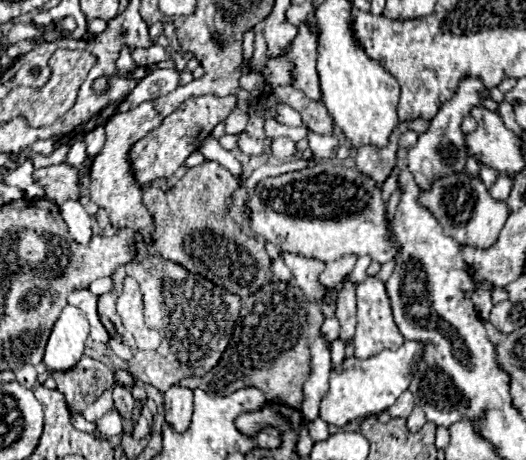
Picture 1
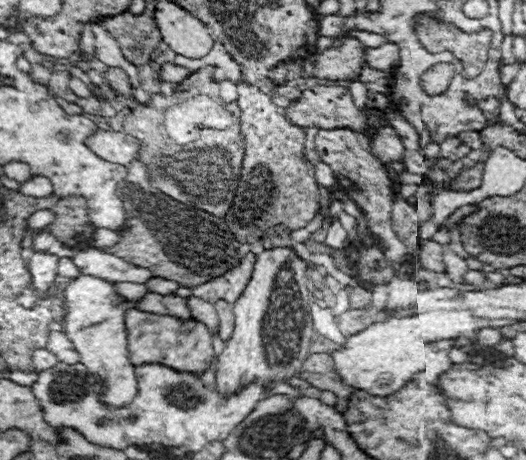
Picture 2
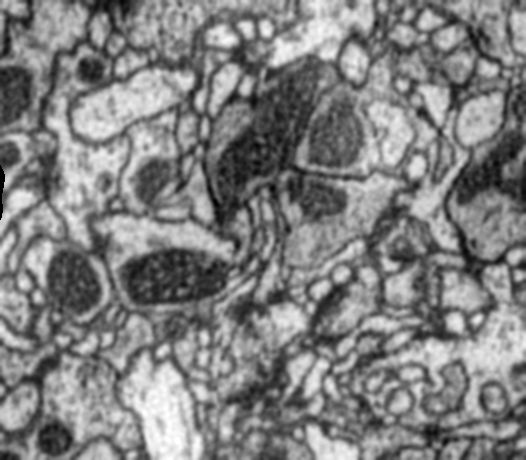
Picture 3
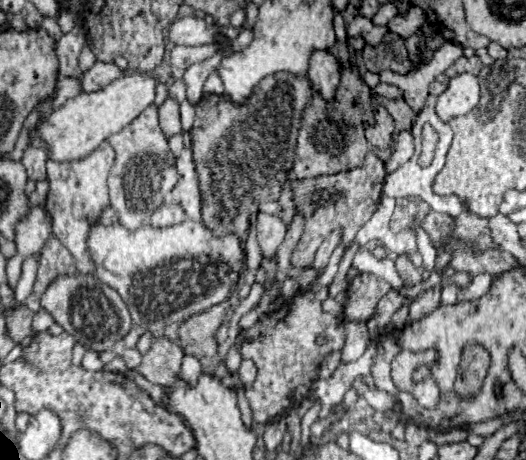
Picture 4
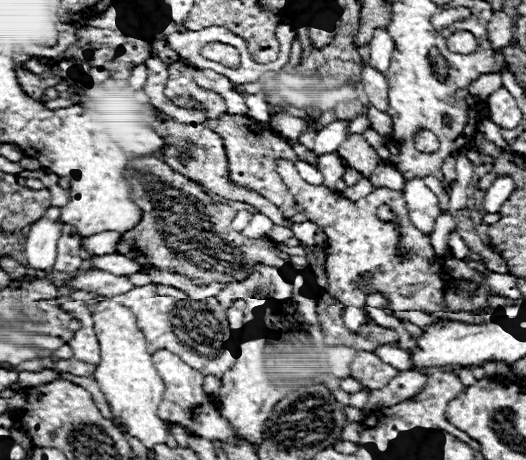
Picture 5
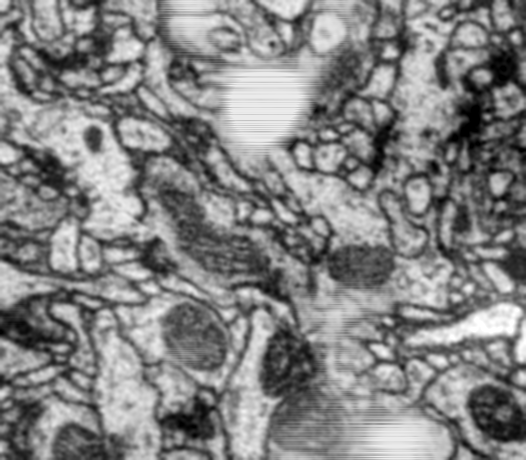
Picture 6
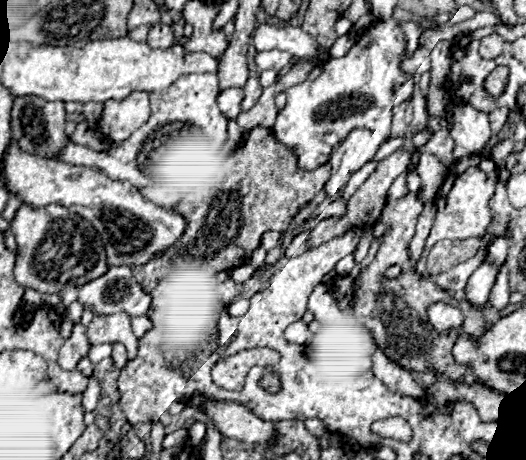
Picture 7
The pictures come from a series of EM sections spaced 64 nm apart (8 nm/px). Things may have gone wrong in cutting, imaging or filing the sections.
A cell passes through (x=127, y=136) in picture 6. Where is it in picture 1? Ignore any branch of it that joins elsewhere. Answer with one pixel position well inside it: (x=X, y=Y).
(x=178, y=405)

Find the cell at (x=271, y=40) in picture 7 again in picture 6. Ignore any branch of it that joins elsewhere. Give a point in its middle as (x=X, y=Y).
(x=63, y=246)

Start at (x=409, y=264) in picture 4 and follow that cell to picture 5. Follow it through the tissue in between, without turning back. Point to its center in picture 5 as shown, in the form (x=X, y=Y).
(x=351, y=109)

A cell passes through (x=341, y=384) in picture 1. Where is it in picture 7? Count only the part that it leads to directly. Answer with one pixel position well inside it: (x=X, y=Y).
(x=109, y=69)

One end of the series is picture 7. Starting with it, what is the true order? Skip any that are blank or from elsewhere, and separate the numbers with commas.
7, 6, 5, 4, 3, 2, 1

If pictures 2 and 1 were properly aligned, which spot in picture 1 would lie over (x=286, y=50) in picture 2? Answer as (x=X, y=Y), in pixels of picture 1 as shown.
(x=55, y=226)

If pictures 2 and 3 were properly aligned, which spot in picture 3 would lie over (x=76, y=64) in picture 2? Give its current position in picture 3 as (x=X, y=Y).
(x=427, y=11)

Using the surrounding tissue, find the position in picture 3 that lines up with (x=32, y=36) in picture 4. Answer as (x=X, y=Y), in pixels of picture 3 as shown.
(x=67, y=11)

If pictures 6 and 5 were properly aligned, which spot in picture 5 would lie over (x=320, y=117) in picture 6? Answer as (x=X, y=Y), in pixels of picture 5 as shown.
(x=321, y=121)

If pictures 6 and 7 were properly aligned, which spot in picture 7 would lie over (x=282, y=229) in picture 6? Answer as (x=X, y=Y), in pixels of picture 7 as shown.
(x=241, y=271)

